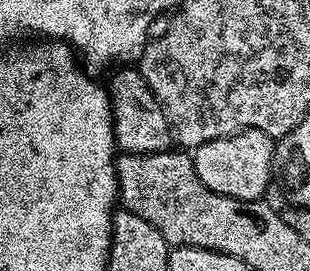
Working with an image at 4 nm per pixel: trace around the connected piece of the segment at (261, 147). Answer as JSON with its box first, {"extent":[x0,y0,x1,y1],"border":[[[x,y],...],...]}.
{"extent":[194,128,276,200],"border":[[[247,128],[213,142],[205,142],[194,149],[195,173],[209,190],[218,196],[228,196],[238,200],[263,200],[267,187],[273,180],[273,161],[275,160],[276,141],[264,132]]]}

